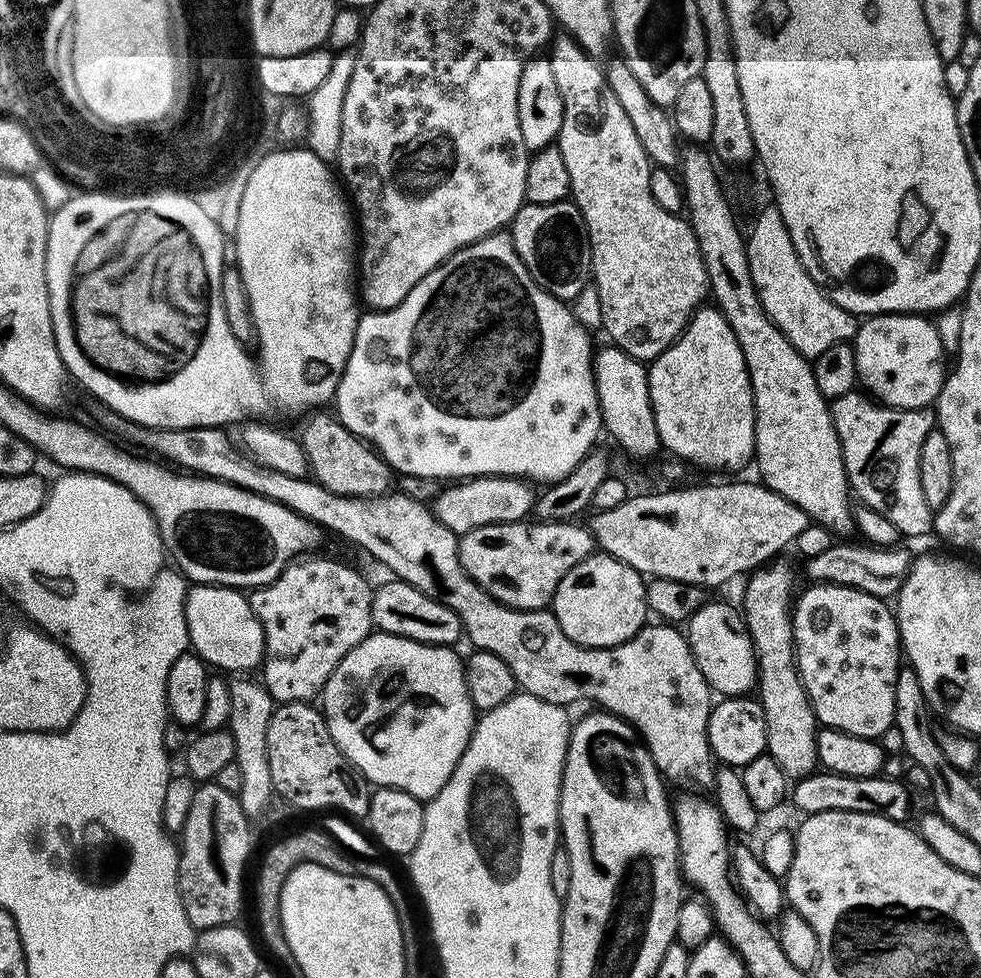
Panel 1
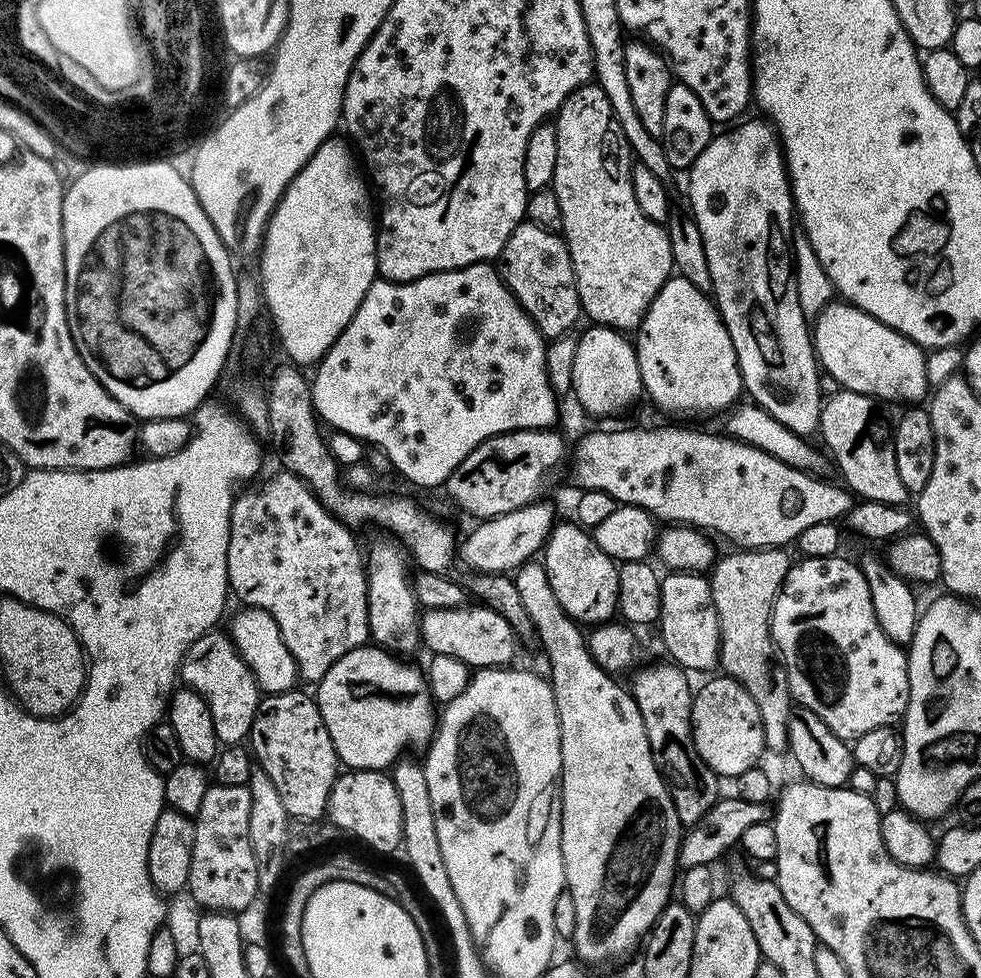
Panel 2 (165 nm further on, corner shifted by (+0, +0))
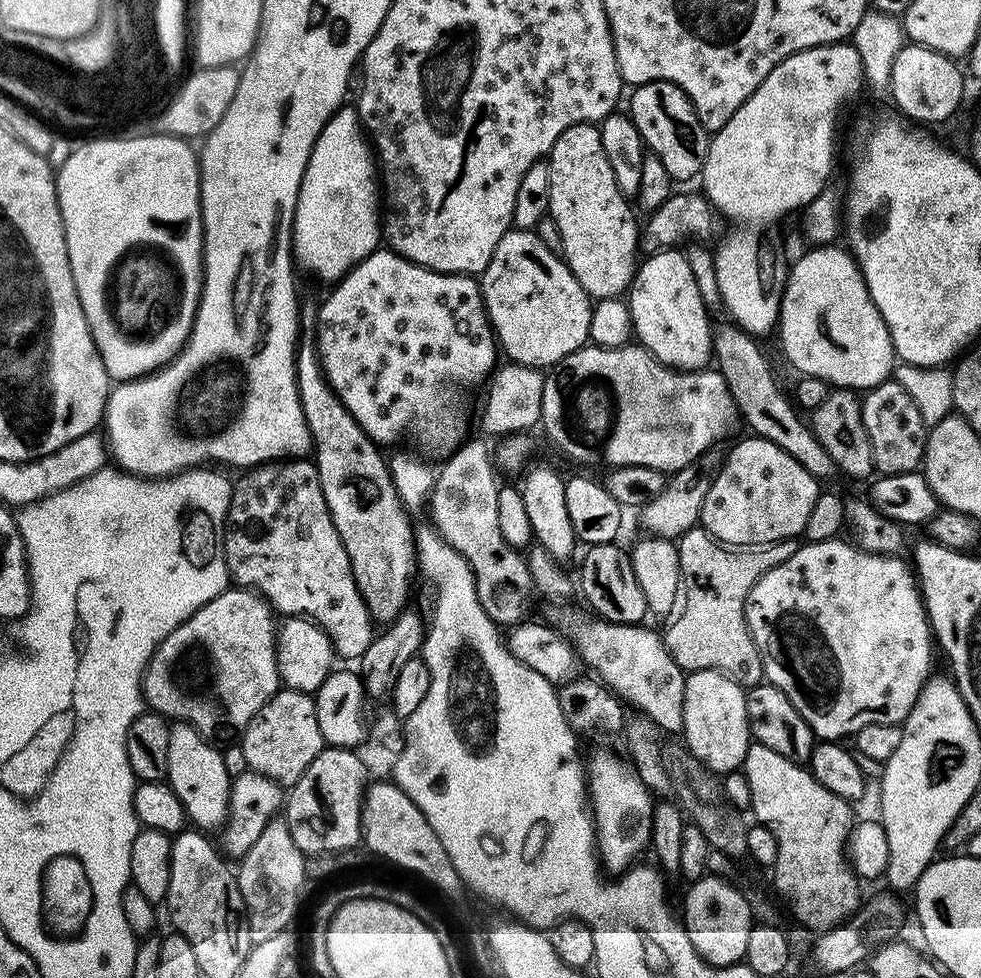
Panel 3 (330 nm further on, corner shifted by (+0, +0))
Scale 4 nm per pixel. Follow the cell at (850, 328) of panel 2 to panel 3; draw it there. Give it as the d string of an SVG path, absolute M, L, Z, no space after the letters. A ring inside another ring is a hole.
M844 246L836 247L809 247L809 252L798 257L796 264L794 260L789 267L788 283L784 285L778 321L780 348L784 351L785 358L805 377L822 379L836 388L867 390L893 375L892 339L882 314L878 314L870 298L864 276L851 251Z

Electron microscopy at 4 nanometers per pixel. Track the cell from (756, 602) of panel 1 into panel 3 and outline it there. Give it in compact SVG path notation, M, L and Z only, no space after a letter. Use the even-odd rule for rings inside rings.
M702 526L689 529L679 538L676 549L680 559L682 577L682 607L679 609L680 617L668 629L663 629L662 637L674 662L685 673L712 668L715 672L725 672L731 680L736 681L745 690L756 687L764 680L764 667L760 651L750 634L744 613L746 598L750 594L754 582L758 582L758 578L762 578L762 574L766 574L774 566L786 562L786 558L790 558L796 553L797 547L795 539L775 540L773 544L759 546L723 544L721 540L714 539Z

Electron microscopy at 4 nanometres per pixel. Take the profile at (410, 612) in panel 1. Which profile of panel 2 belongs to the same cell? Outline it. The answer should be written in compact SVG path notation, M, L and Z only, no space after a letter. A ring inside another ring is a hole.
M476 606L472 608L450 608L438 610L429 608L419 617L420 638L423 647L429 648L429 653L437 656L449 656L466 662L469 669L479 670L481 668L502 668L511 665L516 656L518 648L517 636L493 608L487 606Z

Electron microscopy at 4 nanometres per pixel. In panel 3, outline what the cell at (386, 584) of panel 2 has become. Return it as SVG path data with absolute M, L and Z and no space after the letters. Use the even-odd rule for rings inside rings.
M305 301L300 307L300 334L296 349L296 386L303 416L311 432L314 463L319 474L323 498L338 530L354 570L355 584L367 604L373 621L390 624L408 602L412 574L418 564L415 533L409 516L397 494L387 459L356 423L324 377L316 352L315 331L319 309L317 303Z

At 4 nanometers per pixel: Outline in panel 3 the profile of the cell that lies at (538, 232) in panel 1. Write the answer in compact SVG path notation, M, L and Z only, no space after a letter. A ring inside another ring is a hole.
M517 227L509 230L500 239L498 246L494 246L494 258L490 258L486 270L479 273L478 283L499 351L503 355L505 352L511 363L551 370L558 362L589 343L593 301L586 290L582 290L578 278L574 278L563 259L553 254L546 242L536 236L535 231Z

